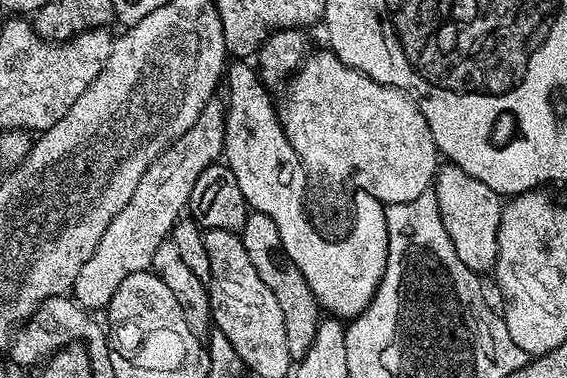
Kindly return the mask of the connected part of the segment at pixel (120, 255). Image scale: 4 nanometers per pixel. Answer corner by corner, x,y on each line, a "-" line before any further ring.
212,99
200,111
196,123
184,131
157,159
144,171
144,179
136,183
136,191
132,191
132,199
124,203
124,211
108,223
108,231
100,235
100,243
88,263
80,267
80,275
76,275
76,283
72,290
73,300
87,311
105,310
112,295
116,295
116,287
128,279
128,275
145,273
152,266
152,255
156,255
156,247
164,243
187,212
192,195
192,187
196,187
196,179
208,166
215,164
224,153
224,131
226,130
226,109

